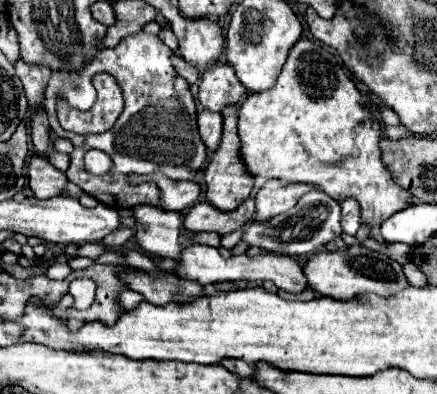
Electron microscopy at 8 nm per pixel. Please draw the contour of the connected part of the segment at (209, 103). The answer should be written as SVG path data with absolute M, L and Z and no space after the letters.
M213 64L201 74L197 100L205 110L221 112L227 106L237 106L245 94L247 88L243 88L229 64Z

